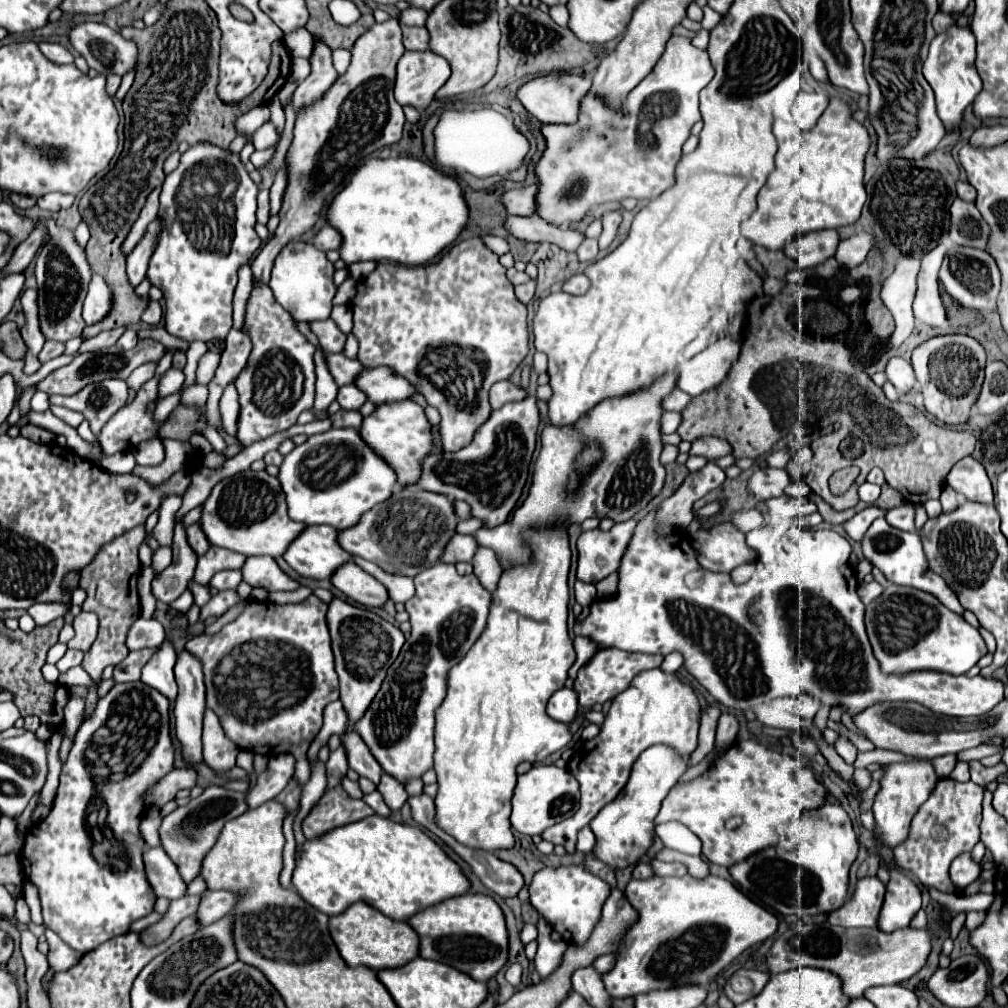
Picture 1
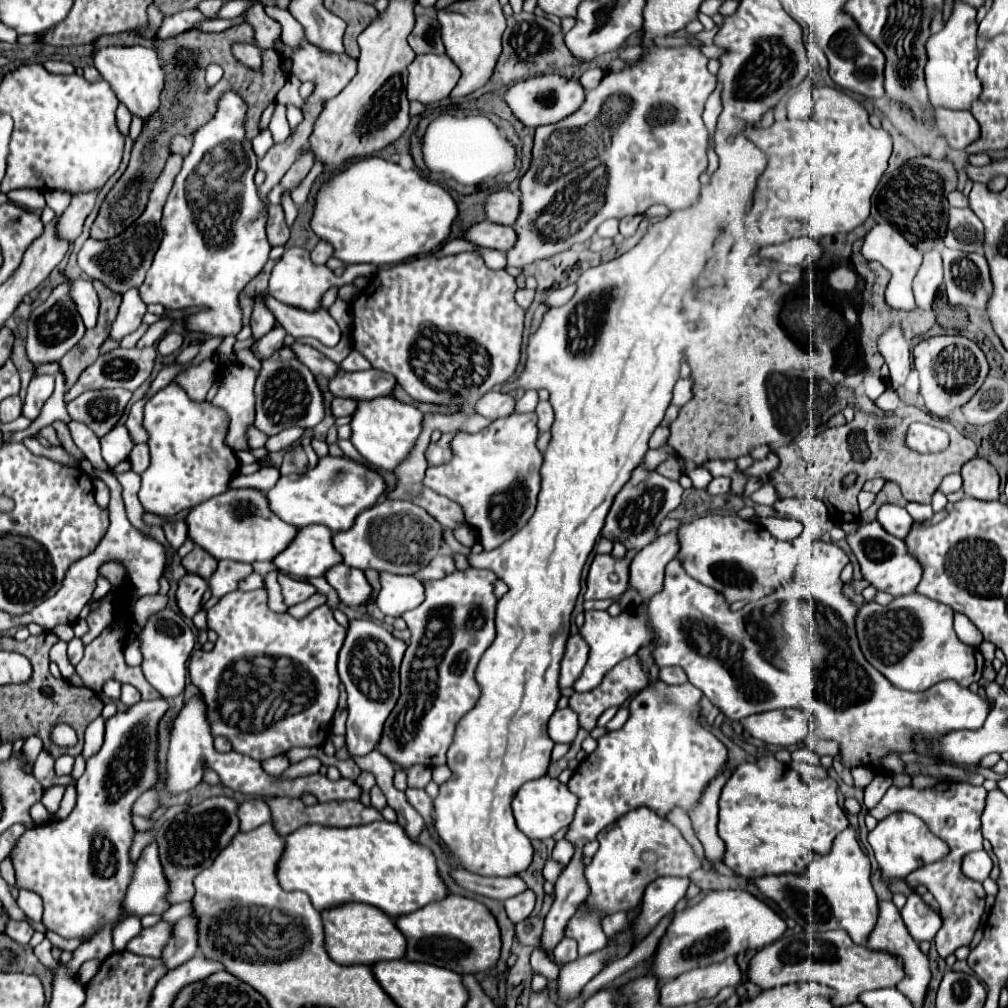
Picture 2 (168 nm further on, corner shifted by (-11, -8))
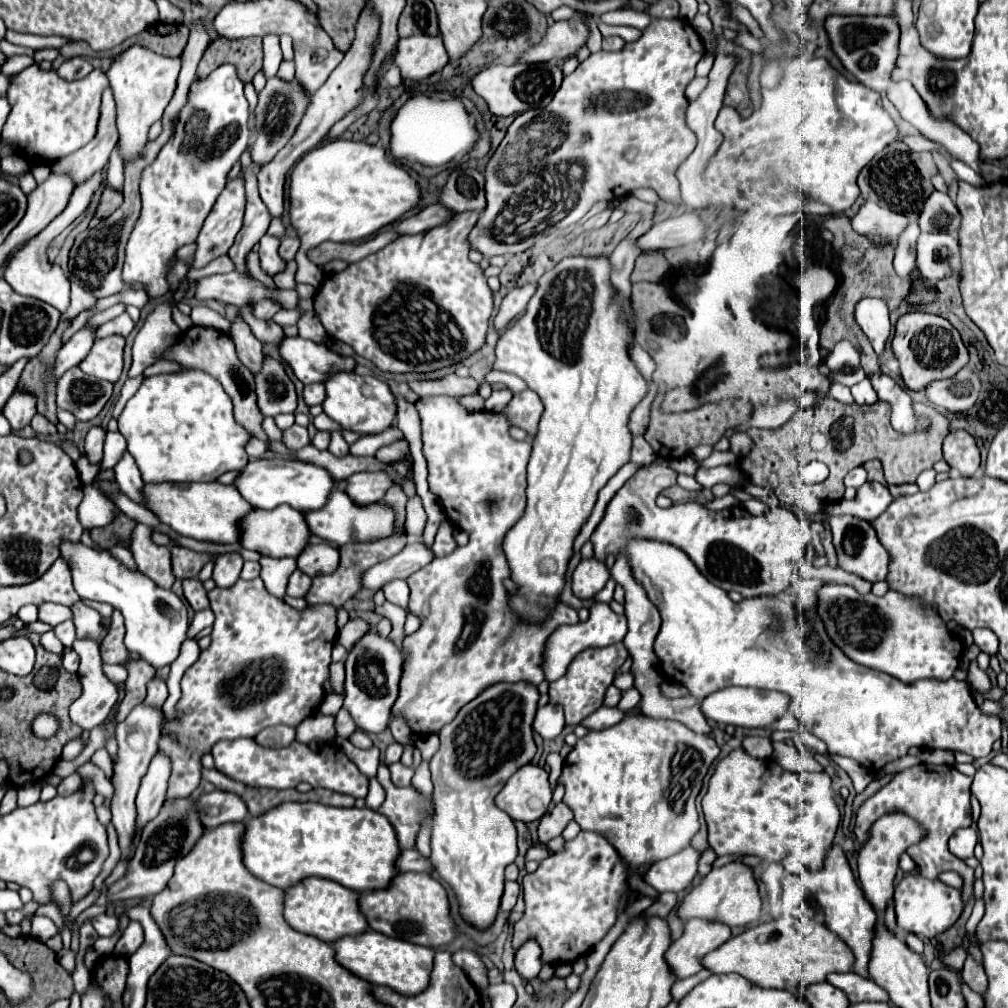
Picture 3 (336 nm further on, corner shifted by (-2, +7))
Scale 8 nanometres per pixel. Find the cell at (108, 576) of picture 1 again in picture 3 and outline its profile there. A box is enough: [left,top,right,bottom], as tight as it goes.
[115,660,155,722]

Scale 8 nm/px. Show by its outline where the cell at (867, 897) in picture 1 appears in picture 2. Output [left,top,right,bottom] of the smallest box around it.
[868,901,930,1007]

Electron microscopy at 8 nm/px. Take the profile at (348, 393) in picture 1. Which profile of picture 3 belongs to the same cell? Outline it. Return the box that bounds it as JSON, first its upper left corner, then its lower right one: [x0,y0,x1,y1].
[303,384,325,406]

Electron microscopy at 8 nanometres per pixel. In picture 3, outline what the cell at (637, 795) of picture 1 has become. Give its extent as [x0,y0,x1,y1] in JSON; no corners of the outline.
[513,830,629,964]

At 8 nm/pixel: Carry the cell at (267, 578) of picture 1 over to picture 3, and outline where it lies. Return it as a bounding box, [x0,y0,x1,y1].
[287,570,311,598]

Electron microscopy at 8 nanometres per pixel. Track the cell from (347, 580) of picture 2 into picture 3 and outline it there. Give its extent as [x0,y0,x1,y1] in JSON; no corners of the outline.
[297,544,339,578]

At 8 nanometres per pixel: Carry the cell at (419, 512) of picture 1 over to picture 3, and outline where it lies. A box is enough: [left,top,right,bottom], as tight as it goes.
[303,490,393,546]

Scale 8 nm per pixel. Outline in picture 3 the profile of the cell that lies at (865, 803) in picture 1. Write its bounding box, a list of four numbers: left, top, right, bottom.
[855,764,973,902]

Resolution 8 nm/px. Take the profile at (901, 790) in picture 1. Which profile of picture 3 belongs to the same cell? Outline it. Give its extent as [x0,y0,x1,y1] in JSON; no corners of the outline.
[857,812,921,912]

